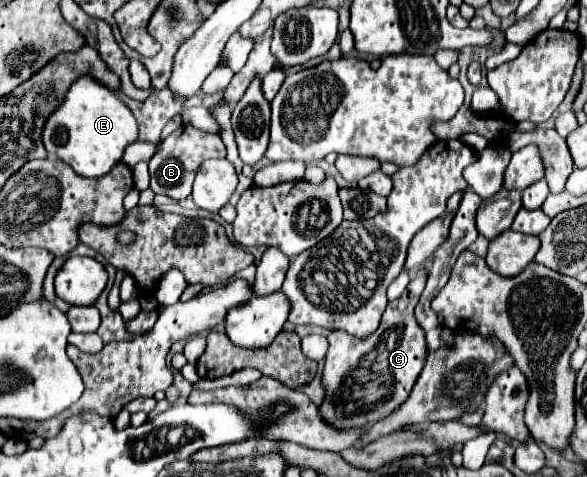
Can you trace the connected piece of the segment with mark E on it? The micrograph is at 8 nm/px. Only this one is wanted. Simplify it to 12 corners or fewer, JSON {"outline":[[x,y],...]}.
{"outline":[[81,76],[45,120],[49,156],[99,178],[137,122],[113,90]]}

